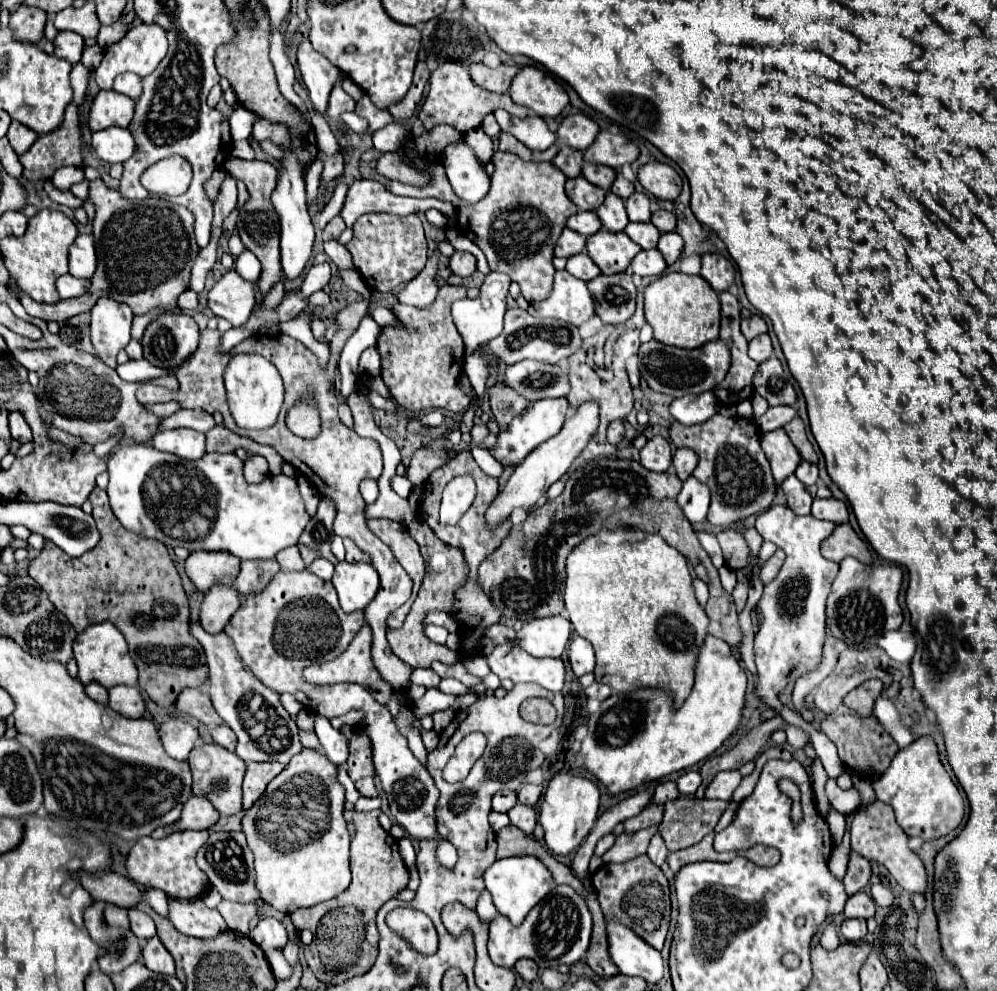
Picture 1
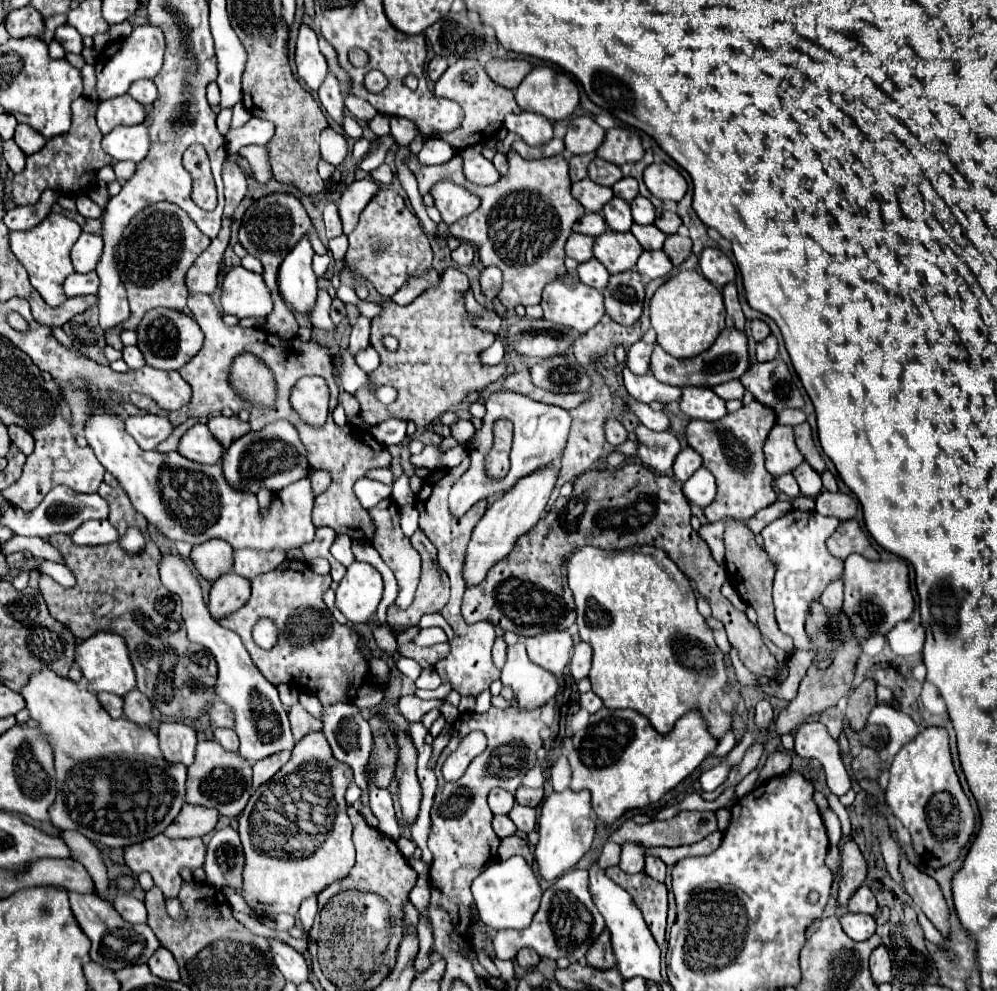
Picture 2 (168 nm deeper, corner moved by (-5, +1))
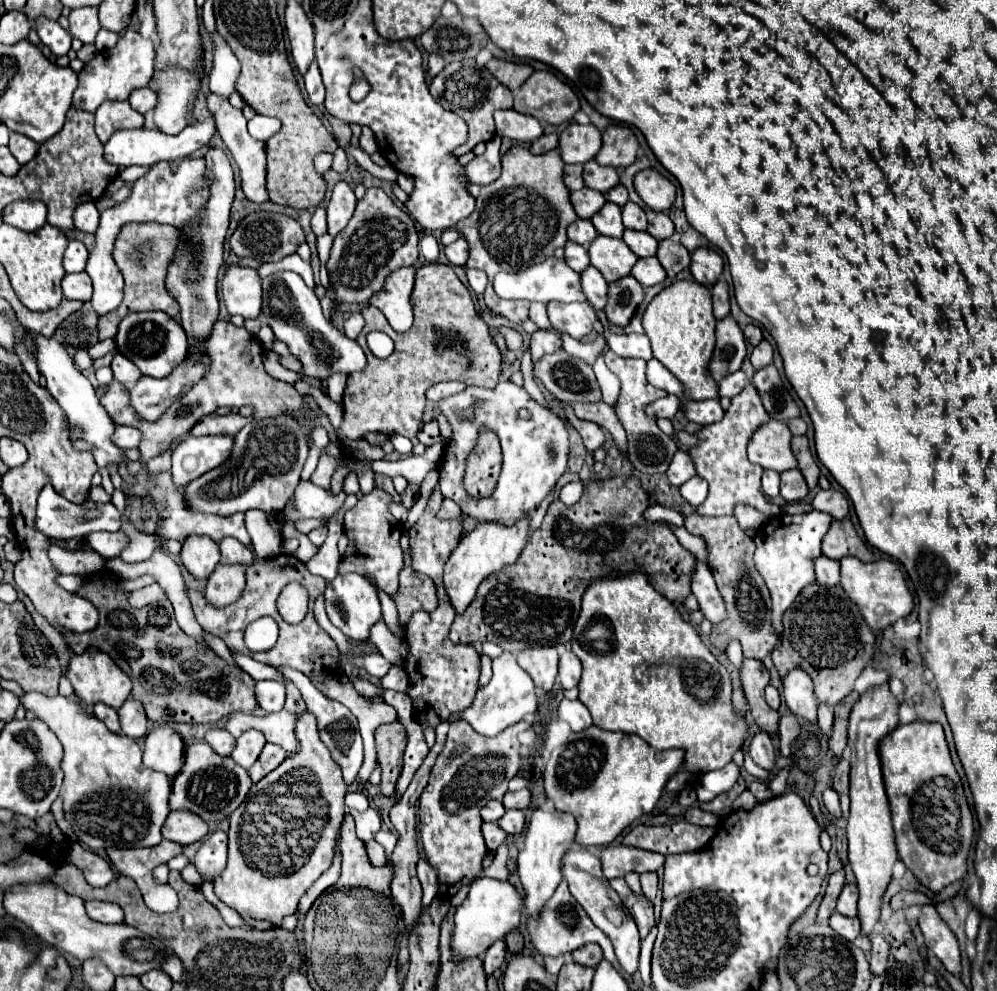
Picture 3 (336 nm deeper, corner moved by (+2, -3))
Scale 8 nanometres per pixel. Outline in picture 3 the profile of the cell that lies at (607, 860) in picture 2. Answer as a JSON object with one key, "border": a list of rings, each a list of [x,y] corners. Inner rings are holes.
{"border":[[[608,845],[602,849],[600,855],[602,871],[606,879],[622,877],[628,871],[644,873],[644,871],[658,871],[666,857],[662,853],[652,853],[636,847],[624,847],[624,845]]]}

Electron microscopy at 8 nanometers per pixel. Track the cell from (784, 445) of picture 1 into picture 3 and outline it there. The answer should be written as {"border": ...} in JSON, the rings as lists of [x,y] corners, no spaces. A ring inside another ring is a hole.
{"border":[[[770,419],[752,435],[748,443],[750,463],[778,473],[794,469],[798,463],[790,451],[790,437],[792,433],[784,421]]]}

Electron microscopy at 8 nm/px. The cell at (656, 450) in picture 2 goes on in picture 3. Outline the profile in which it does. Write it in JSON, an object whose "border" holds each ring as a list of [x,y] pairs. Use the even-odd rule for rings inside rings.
{"border":[[[612,351],[604,353],[606,357],[606,365],[608,369],[622,381],[622,389],[618,395],[618,403],[616,403],[616,415],[622,423],[622,427],[626,429],[628,435],[628,461],[634,465],[636,471],[646,473],[646,475],[656,475],[656,473],[664,473],[676,453],[676,443],[672,437],[664,435],[658,425],[656,419],[648,417],[644,413],[644,405],[666,397],[666,391],[660,391],[656,387],[652,387],[646,379],[646,361],[644,359],[624,359]]]}

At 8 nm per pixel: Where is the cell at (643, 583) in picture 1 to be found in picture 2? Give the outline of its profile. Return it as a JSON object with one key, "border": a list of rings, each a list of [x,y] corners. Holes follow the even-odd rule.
{"border":[[[583,547],[569,557],[567,575],[577,605],[579,637],[593,649],[591,691],[599,695],[603,705],[607,709],[633,709],[645,715],[661,735],[673,731],[677,719],[687,711],[699,711],[707,723],[707,731],[721,741],[731,729],[731,715],[719,707],[725,695],[723,687],[727,685],[723,653],[697,611],[689,579],[675,563],[659,549],[653,555],[645,555],[631,549],[601,553],[597,547]]]}

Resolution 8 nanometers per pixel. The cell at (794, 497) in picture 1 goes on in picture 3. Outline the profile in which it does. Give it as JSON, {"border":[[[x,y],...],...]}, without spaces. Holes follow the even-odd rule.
{"border":[[[766,469],[762,473],[762,491],[764,495],[768,495],[770,499],[778,497],[780,495],[780,475],[776,471],[770,471]]]}

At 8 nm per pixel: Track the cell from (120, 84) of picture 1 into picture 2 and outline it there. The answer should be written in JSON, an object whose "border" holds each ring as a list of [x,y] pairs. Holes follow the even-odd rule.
{"border":[[[141,79],[141,81],[135,81],[129,89],[129,95],[135,97],[141,105],[151,105],[157,97],[157,87],[153,81],[149,79]]]}

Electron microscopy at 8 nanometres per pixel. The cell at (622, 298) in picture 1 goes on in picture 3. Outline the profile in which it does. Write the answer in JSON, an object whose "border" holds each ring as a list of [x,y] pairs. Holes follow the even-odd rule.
{"border":[[[626,275],[626,277],[610,283],[608,301],[604,307],[606,319],[612,325],[626,327],[630,323],[636,307],[642,303],[642,299],[644,299],[644,289],[632,275]]]}

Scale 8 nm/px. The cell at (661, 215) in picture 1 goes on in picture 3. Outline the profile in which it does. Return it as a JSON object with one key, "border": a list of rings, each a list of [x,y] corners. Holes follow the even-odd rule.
{"border":[[[656,213],[656,217],[648,223],[648,233],[652,237],[656,237],[658,241],[668,239],[674,233],[674,223],[670,221],[670,217],[666,213]]]}

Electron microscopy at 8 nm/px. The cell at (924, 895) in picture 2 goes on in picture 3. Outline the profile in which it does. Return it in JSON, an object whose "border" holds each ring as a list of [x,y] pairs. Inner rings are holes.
{"border":[[[922,905],[922,915],[918,919],[924,933],[924,941],[930,953],[934,953],[952,975],[960,975],[960,949],[958,939],[946,921],[938,915],[934,905]]]}

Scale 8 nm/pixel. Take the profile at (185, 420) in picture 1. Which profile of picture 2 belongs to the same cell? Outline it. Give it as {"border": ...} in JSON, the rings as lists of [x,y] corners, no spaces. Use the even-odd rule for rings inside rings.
{"border":[[[133,415],[125,419],[127,433],[137,441],[141,449],[155,449],[161,441],[171,435],[173,425],[165,417],[157,415]]]}

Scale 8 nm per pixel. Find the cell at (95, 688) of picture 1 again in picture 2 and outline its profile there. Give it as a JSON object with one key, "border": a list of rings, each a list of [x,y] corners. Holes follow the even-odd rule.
{"border":[[[99,693],[97,695],[99,703],[103,705],[103,709],[113,717],[119,719],[123,717],[123,699],[119,695],[111,695],[111,693]]]}

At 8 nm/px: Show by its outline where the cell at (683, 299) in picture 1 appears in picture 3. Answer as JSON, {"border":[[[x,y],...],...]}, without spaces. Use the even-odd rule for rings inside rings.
{"border":[[[676,281],[662,289],[644,313],[644,331],[650,337],[654,357],[670,369],[688,389],[692,399],[718,399],[718,383],[708,375],[708,361],[714,349],[712,293],[696,281]]]}

